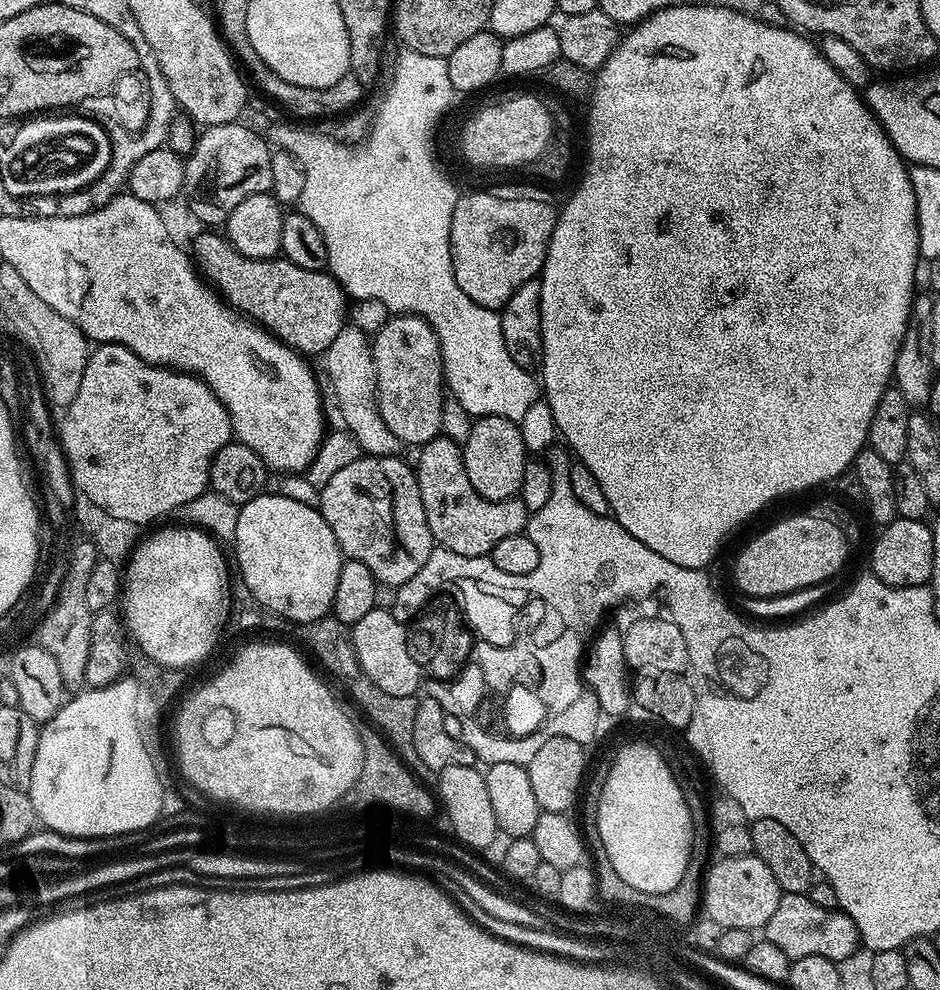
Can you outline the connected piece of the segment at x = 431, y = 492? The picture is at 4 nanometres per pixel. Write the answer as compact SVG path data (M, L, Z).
M441 434L423 445L419 452L420 457L414 460L418 494L422 494L422 510L426 510L430 534L439 547L450 550L453 556L486 556L502 538L527 529L530 508L520 498L487 500L470 486L464 454L457 441L455 444L447 434Z

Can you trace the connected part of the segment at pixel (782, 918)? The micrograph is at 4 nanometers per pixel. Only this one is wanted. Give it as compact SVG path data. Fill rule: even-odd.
M807 894L781 895L770 922L763 926L762 936L774 942L774 946L778 946L778 950L782 950L782 954L786 954L791 961L817 956L845 962L862 948L858 926L854 926L852 919L843 910L817 906L815 902L810 902Z

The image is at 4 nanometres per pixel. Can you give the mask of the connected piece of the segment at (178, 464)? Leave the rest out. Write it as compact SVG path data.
M102 344L91 349L86 370L82 374L82 382L78 385L78 394L74 397L72 405L67 408L66 416L68 421L58 428L58 441L68 462L75 491L85 495L94 507L100 507L115 519L125 519L139 526L146 526L151 520L166 516L175 508L176 511L182 510L199 495L209 491L208 471L214 454L218 454L218 450L222 450L222 446L226 446L233 439L230 414L226 406L222 406L214 390L210 390L206 381L193 376L190 372L181 372L175 368L161 368L158 364L147 364L142 358L138 358L138 354L134 354L121 344Z

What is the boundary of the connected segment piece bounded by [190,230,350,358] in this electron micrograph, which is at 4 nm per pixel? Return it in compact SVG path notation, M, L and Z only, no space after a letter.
M204 230L204 233L193 242L190 247L190 255L200 274L227 300L228 305L236 311L255 320L261 328L272 333L284 344L289 344L295 352L312 358L312 355L323 354L334 342L338 330L346 327L346 317L350 312L350 300L344 291L344 287L327 271L315 272L314 270L302 270L302 266L294 266L294 262L283 258L271 260L259 260L258 258L246 258L238 254L236 247L228 241L227 235L220 236L216 230Z

